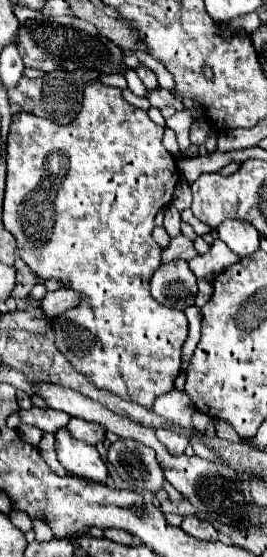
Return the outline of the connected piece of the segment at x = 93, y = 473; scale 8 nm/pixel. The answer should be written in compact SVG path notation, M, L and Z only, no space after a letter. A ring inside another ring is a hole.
M60 429L56 435L56 453L58 461L64 469L80 479L90 483L104 483L108 481L108 467L102 461L98 449L90 443L76 441L66 429Z

